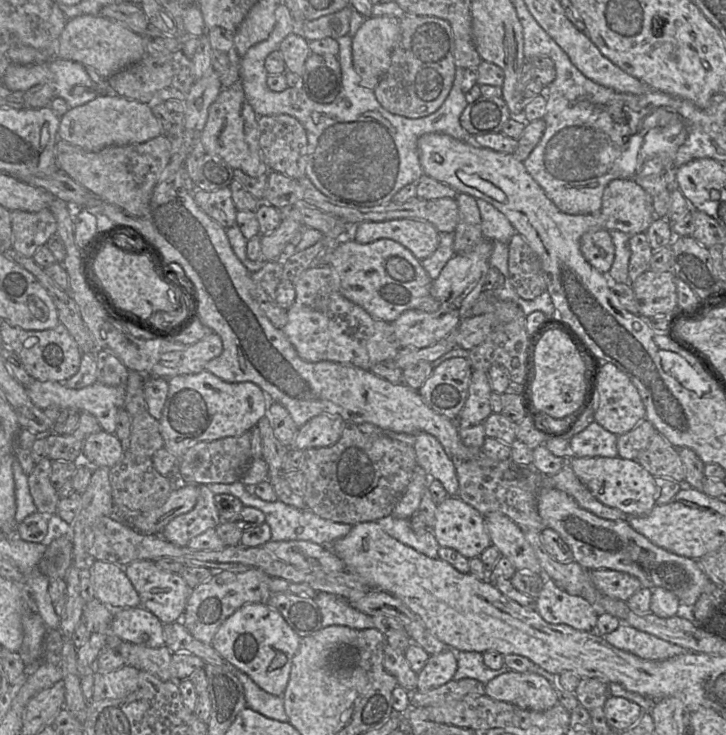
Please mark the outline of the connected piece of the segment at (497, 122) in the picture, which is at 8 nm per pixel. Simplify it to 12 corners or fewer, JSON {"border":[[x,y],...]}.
{"border":[[501,97],[467,104],[460,124],[476,136],[501,133],[511,113]]}

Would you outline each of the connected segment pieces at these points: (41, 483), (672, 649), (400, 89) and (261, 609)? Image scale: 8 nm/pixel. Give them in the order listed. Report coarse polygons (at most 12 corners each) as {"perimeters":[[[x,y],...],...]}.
{"perimeters":[[[48,457],[36,463],[28,486],[36,511],[52,515],[59,496]],[[623,623],[603,637],[644,660],[688,652],[682,646]],[[405,15],[373,92],[391,114],[436,112],[456,68],[449,22]],[[246,604],[211,646],[283,696],[301,637],[278,610]]]}

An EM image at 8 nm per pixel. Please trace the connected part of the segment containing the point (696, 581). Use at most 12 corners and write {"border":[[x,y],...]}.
{"border":[[541,489],[537,509],[587,570],[636,577],[693,606],[710,583],[697,560]]}

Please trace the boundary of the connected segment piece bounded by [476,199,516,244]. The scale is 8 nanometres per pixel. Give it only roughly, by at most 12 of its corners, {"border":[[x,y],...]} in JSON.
{"border":[[476,199],[484,238],[508,244],[516,234],[507,217]]}

